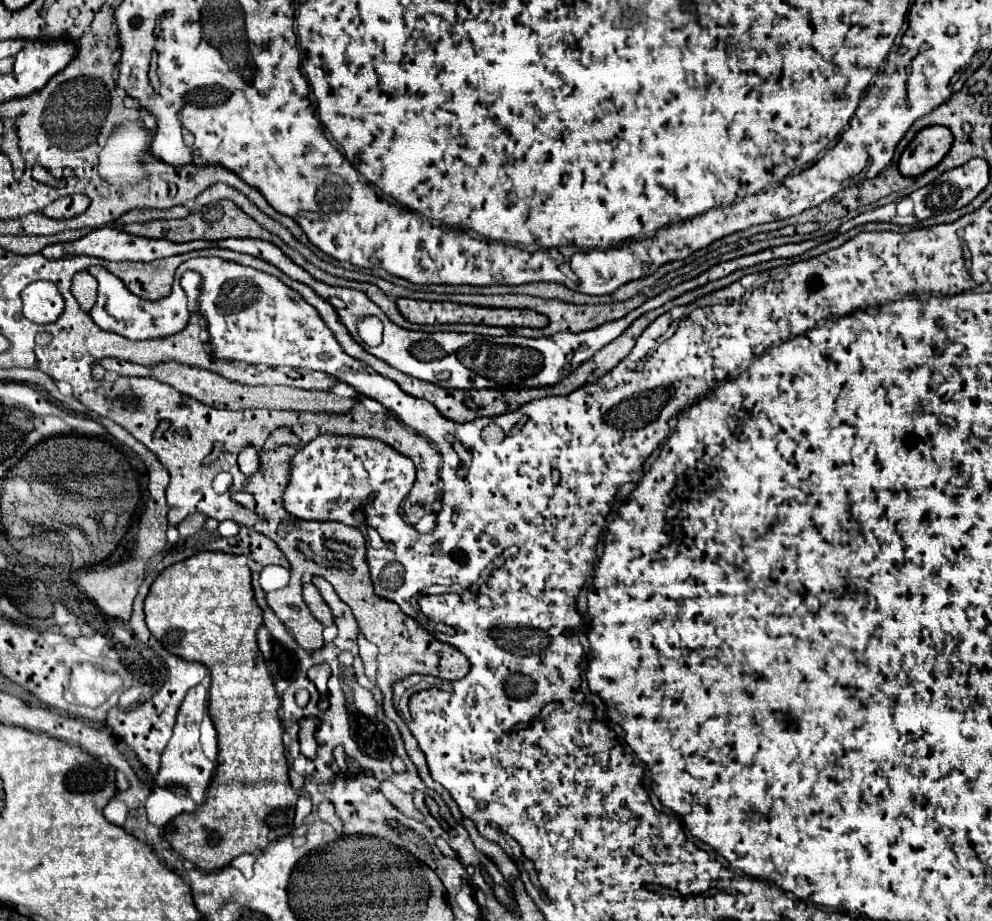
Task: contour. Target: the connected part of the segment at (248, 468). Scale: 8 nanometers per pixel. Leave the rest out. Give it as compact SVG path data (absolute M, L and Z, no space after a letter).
M246 447L246 449L238 455L238 465L240 465L242 473L246 473L246 475L256 473L256 471L258 471L258 463L260 463L258 453L256 453L252 447Z

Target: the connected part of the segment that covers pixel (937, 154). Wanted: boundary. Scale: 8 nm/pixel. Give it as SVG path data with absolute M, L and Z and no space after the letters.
M930 125L916 133L898 161L898 169L906 177L918 177L940 163L952 147L952 133L948 127Z

